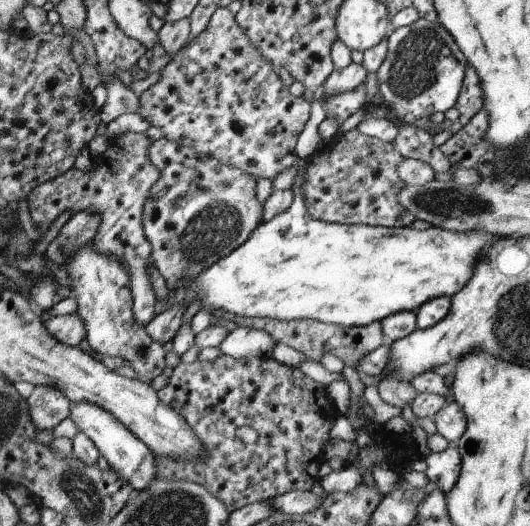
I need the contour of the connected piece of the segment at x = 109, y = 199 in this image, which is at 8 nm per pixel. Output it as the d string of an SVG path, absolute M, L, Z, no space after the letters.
M141 132L113 136L108 139L105 151L92 156L89 171L71 167L55 179L37 185L25 199L30 219L38 234L36 241L43 237L51 223L65 211L70 211L71 216L89 211L101 217L99 227L90 240L91 247L109 259L117 259L125 267L132 295L133 321L143 326L153 319L155 305L155 294L146 273L146 268L152 263L151 245L147 243L141 227L143 201L159 177L159 171L147 159L149 143L151 140Z

